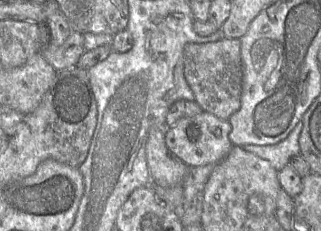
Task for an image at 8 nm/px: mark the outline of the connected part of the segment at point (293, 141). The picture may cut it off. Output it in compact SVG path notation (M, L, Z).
M300 120L291 133L282 141L271 145L244 145L246 151L252 152L258 157L267 160L277 171L290 165L290 159L300 154L299 136L303 128Z

